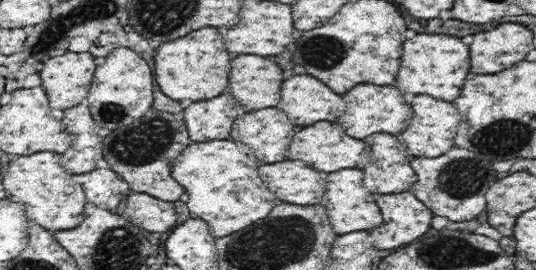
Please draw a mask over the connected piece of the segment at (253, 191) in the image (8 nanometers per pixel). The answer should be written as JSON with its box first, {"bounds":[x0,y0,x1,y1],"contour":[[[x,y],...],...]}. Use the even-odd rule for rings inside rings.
{"bounds":[172,140,273,239],"contour":[[[230,140],[192,142],[174,160],[172,177],[188,193],[188,209],[204,219],[215,239],[228,237],[264,219],[273,210],[270,189],[258,175],[258,158],[250,147]]]}

